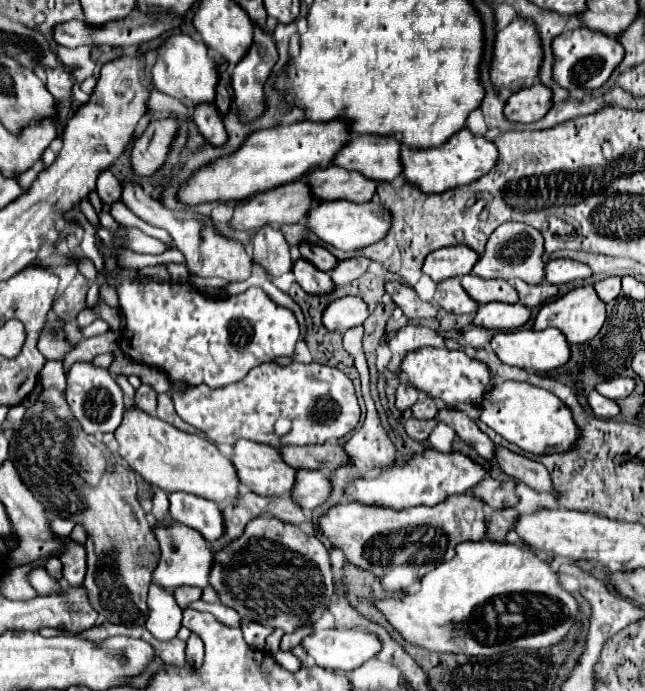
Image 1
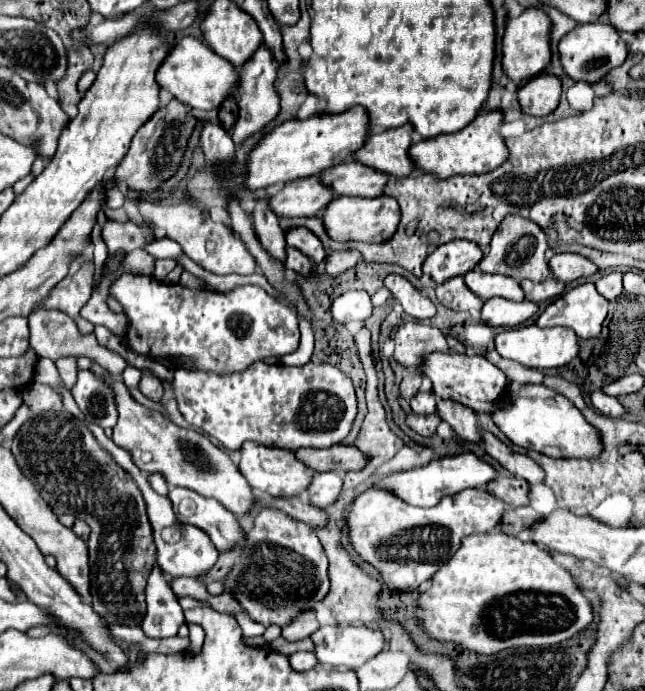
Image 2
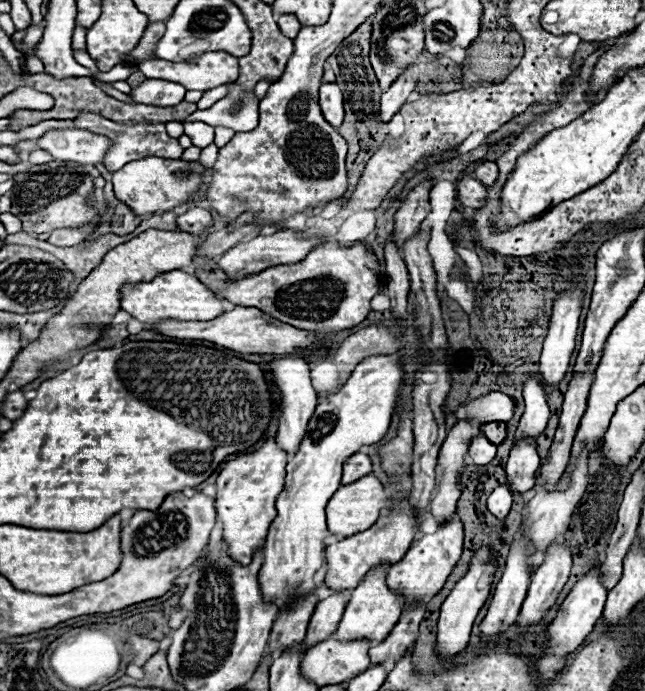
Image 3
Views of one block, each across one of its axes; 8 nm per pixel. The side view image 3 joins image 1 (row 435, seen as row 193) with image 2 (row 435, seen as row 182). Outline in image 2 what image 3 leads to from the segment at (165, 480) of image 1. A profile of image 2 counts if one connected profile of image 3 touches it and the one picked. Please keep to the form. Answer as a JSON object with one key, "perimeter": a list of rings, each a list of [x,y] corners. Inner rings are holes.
{"perimeter":[[[108,374],[104,378],[112,384],[112,390],[116,394],[118,404],[118,424],[114,428],[112,440],[116,446],[130,452],[132,462],[148,474],[162,474],[168,482],[168,486],[180,486],[198,492],[206,498],[216,498],[222,502],[226,510],[230,510],[234,516],[242,518],[254,508],[254,496],[252,488],[248,486],[246,478],[240,474],[238,466],[230,460],[230,456],[214,446],[206,436],[198,434],[196,430],[184,430],[176,424],[172,424],[164,414],[152,412],[138,404],[124,382],[114,382]]]}

